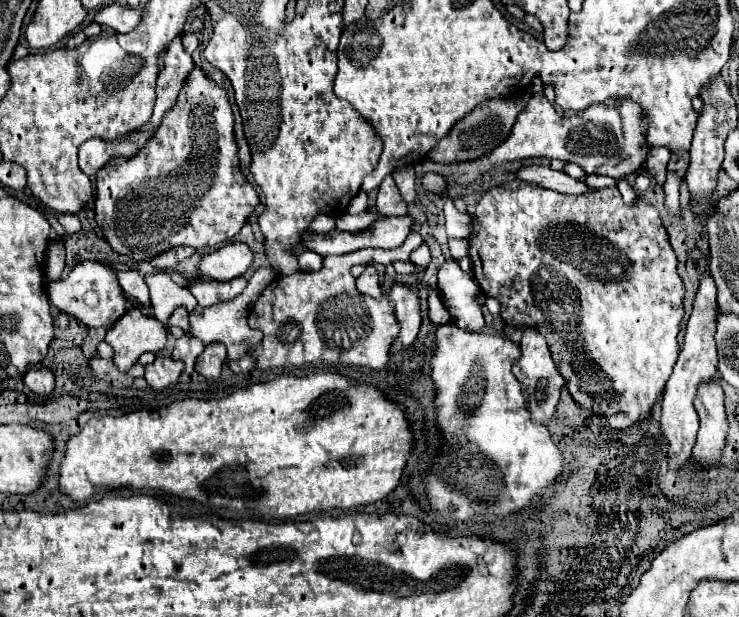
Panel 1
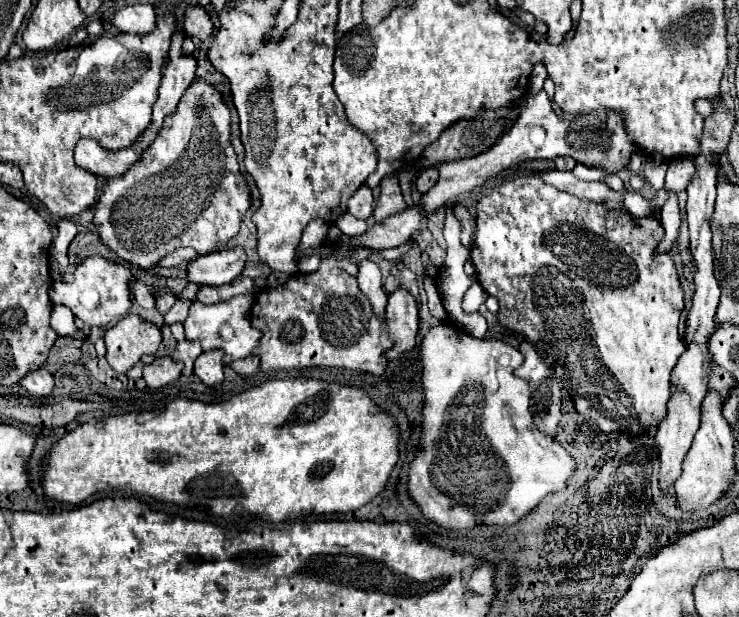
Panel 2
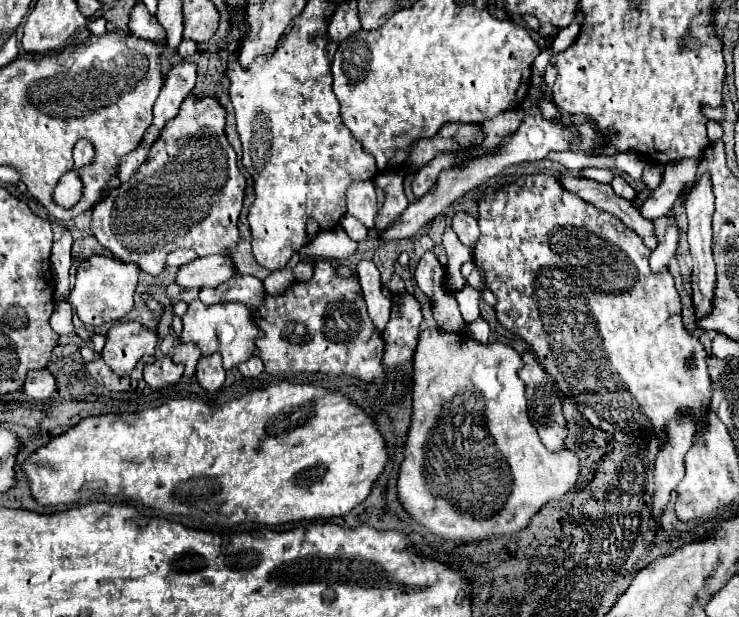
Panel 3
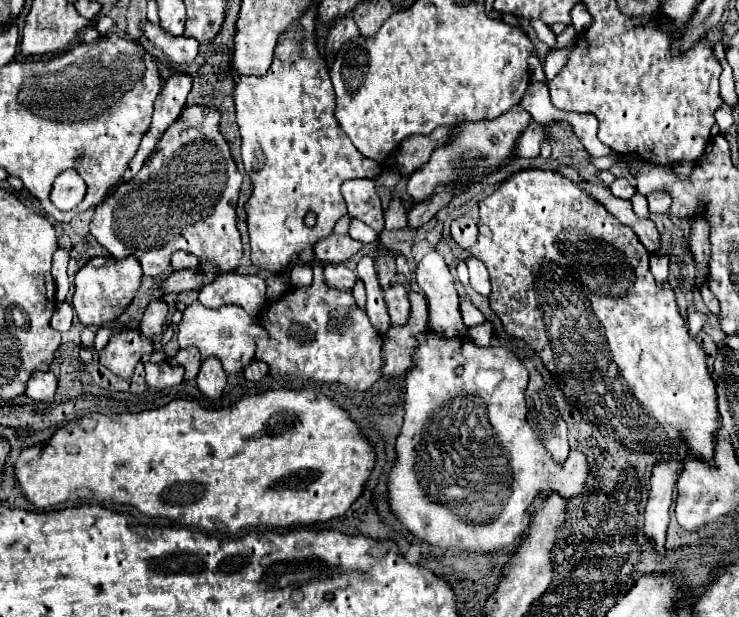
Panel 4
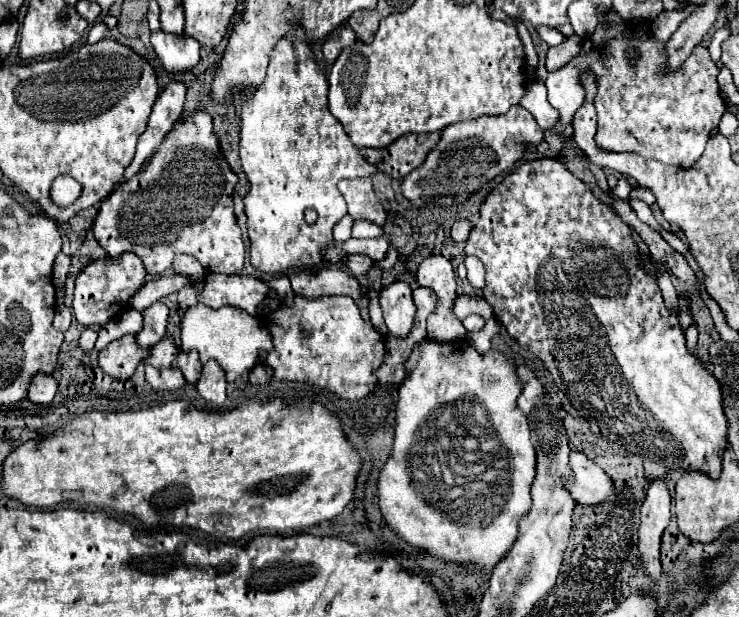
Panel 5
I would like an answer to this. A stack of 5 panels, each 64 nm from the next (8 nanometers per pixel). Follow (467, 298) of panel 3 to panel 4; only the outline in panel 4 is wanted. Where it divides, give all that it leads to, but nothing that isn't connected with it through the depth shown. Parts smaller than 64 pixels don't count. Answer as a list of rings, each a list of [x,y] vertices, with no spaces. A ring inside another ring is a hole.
[[[466,300],[462,302],[462,318],[464,318],[464,324],[466,324],[468,328],[474,328],[474,326],[486,322],[484,314],[482,314],[476,306],[472,306],[470,302],[466,302]]]

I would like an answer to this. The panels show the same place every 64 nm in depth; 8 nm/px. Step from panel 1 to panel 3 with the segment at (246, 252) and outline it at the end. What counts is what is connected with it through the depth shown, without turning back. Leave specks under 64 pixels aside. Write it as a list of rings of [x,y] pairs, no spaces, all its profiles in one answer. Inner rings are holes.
[[[204,256],[186,266],[182,266],[176,274],[176,284],[184,290],[188,288],[204,288],[204,286],[218,286],[224,280],[232,278],[236,272],[232,258],[228,256]]]

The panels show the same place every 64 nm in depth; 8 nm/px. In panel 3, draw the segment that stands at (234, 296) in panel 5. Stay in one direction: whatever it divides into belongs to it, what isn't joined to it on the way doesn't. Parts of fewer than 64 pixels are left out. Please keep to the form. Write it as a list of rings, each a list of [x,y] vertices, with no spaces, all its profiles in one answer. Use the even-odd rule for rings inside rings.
[[[234,274],[228,282],[216,288],[202,288],[200,300],[206,306],[222,302],[242,302],[246,308],[250,308],[250,312],[256,312],[256,308],[260,308],[260,302],[264,300],[264,286],[254,276]]]

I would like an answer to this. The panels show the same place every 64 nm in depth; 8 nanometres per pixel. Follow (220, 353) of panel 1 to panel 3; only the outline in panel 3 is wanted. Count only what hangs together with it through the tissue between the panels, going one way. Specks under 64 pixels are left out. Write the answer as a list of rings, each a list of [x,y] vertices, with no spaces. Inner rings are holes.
[[[220,354],[202,356],[196,368],[196,378],[206,392],[216,394],[222,388],[224,378],[226,378],[226,372],[222,368],[222,356]]]

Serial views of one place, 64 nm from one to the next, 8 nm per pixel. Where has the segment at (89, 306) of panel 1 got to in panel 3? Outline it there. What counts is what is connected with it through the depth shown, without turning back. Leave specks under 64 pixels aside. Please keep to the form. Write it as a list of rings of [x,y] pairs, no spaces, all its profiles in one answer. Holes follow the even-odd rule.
[[[92,256],[84,260],[78,266],[76,282],[68,298],[82,324],[98,328],[102,324],[116,322],[124,314],[128,314],[132,310],[132,298],[138,286],[138,274],[140,268],[132,262],[120,262],[116,258],[106,258],[106,256]]]

